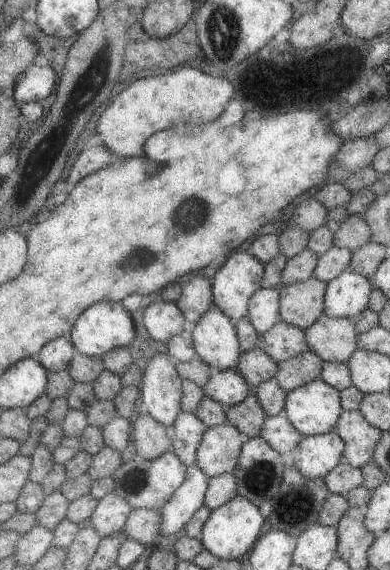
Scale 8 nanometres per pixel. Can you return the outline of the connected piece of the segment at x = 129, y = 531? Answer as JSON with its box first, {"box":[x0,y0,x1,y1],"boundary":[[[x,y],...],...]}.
{"box":[119,509,160,548],"boundary":[[[131,509],[119,534],[123,539],[134,539],[149,548],[160,529],[160,511],[156,509]]]}

